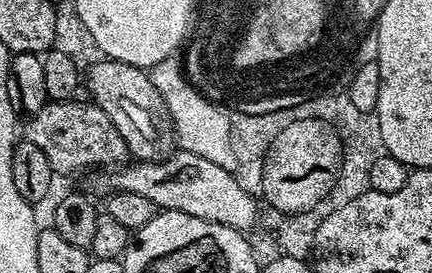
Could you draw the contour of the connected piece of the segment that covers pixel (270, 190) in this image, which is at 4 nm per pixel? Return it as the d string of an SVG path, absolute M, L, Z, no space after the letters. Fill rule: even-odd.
M321 117L316 120L299 120L296 124L284 128L272 143L272 150L267 152L263 160L261 197L271 211L292 215L302 213L312 208L314 204L331 195L331 190L337 184L337 176L342 172L343 165L343 136L336 132L332 124L328 124Z

